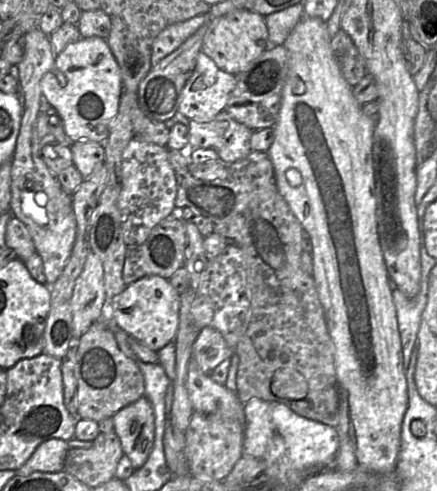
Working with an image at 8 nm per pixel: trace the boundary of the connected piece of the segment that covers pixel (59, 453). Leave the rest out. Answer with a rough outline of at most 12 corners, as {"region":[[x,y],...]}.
{"region":[[49,439],[17,470],[62,471],[68,442]]}

